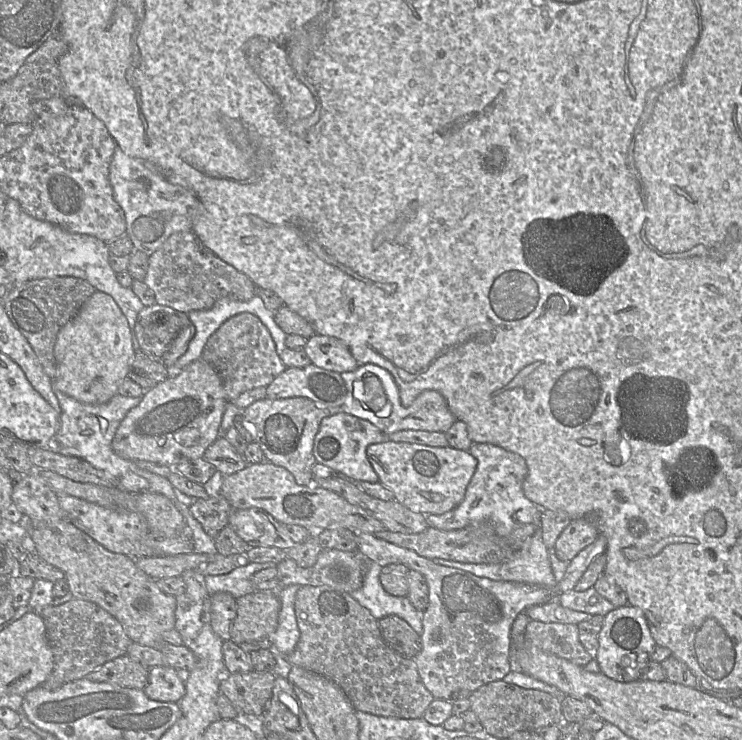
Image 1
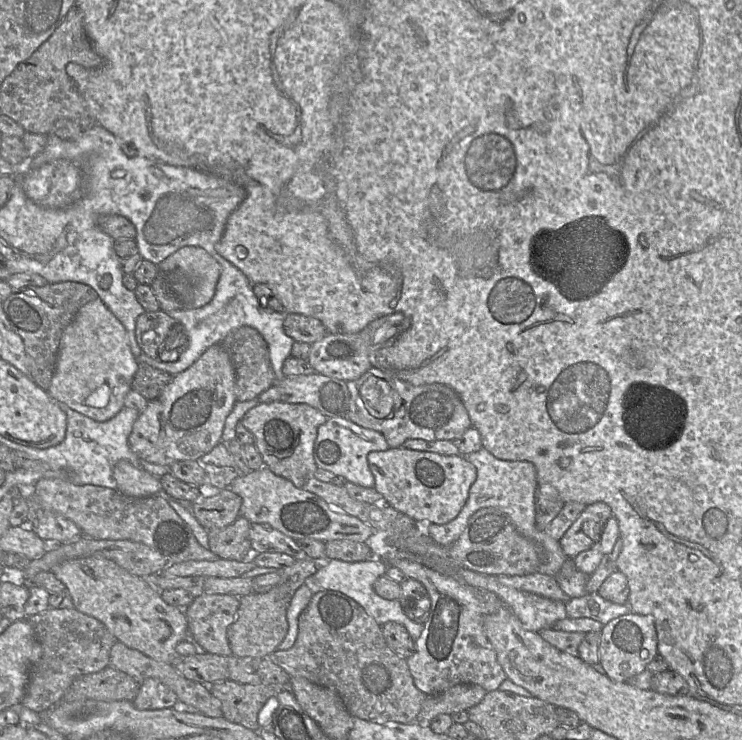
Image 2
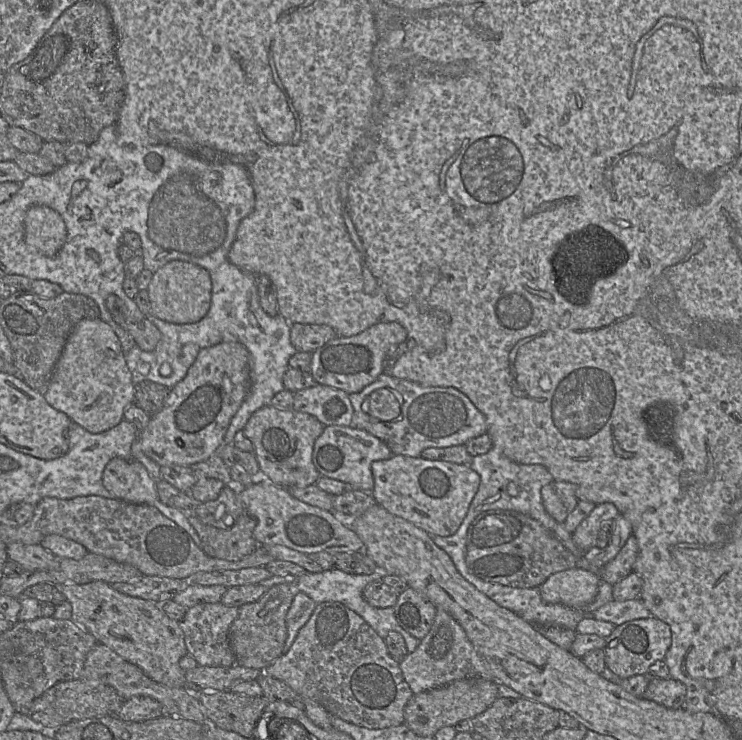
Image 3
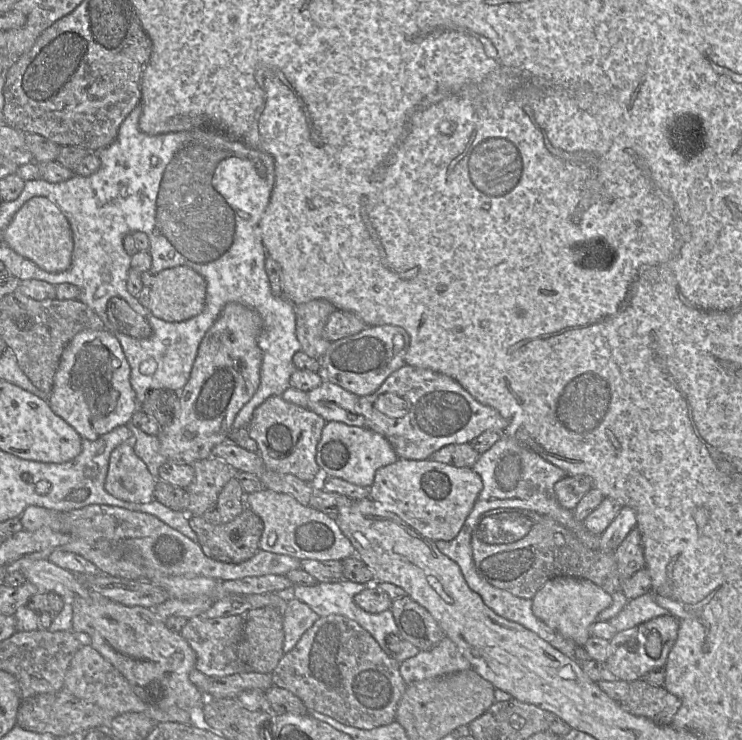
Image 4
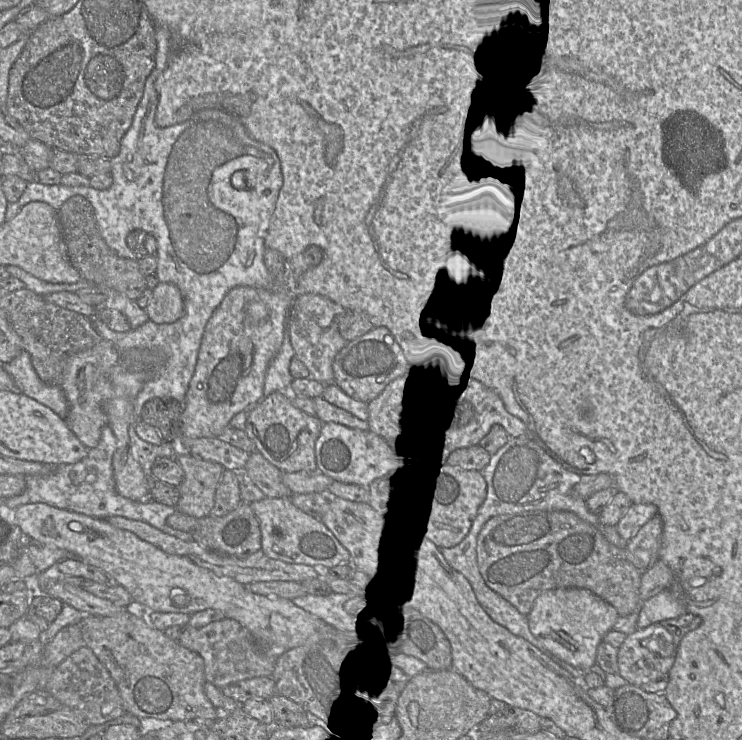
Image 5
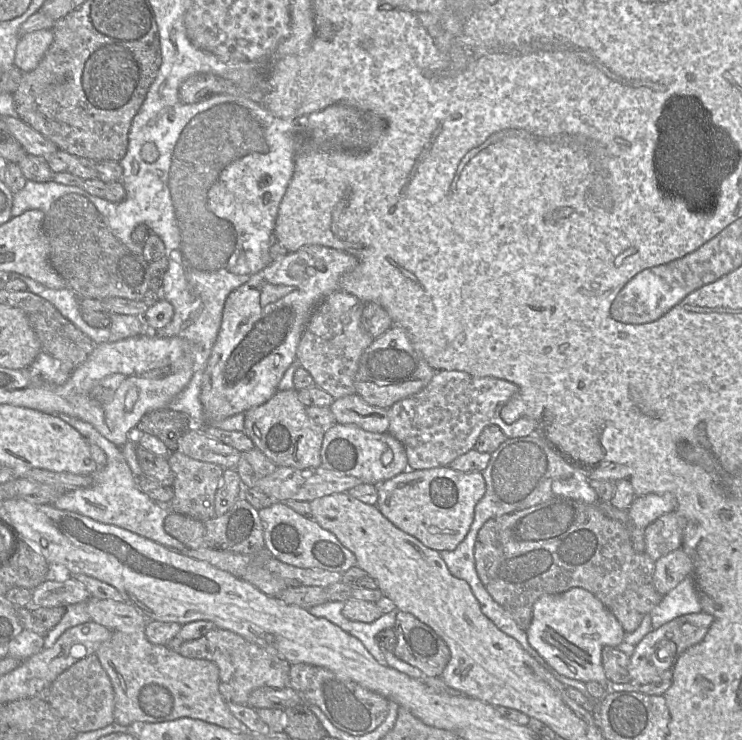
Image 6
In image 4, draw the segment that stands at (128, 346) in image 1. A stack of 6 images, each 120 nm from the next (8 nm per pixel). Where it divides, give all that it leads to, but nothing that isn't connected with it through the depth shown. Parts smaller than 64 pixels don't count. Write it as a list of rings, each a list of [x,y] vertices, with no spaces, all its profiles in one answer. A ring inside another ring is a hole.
[[[85,329],[64,348],[47,402],[81,438],[94,441],[114,428],[128,425],[138,409],[130,383],[131,368],[116,336],[109,330]]]

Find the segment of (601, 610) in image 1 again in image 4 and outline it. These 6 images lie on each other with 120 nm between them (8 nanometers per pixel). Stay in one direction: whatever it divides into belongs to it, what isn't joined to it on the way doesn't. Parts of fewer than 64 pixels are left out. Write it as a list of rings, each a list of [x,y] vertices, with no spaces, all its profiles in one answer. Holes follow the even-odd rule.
[[[649,592],[629,600],[625,607],[608,623],[619,632],[667,614],[669,614],[668,611],[658,605],[653,594]]]

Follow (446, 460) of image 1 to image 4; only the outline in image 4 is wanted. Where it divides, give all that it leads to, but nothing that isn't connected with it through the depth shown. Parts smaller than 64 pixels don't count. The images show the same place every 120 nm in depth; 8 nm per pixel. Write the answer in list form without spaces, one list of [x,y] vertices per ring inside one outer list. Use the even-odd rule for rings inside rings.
[[[398,458],[394,463],[376,470],[369,497],[426,538],[434,542],[450,541],[459,534],[482,488],[480,476],[471,468],[459,468],[432,460]]]

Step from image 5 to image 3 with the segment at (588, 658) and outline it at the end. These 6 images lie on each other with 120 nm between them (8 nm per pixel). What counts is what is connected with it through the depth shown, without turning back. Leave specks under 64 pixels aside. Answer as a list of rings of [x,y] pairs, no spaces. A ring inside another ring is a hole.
[[[573,568],[549,576],[539,587],[542,600],[547,604],[562,604],[582,609],[597,595],[600,577],[582,568]]]

